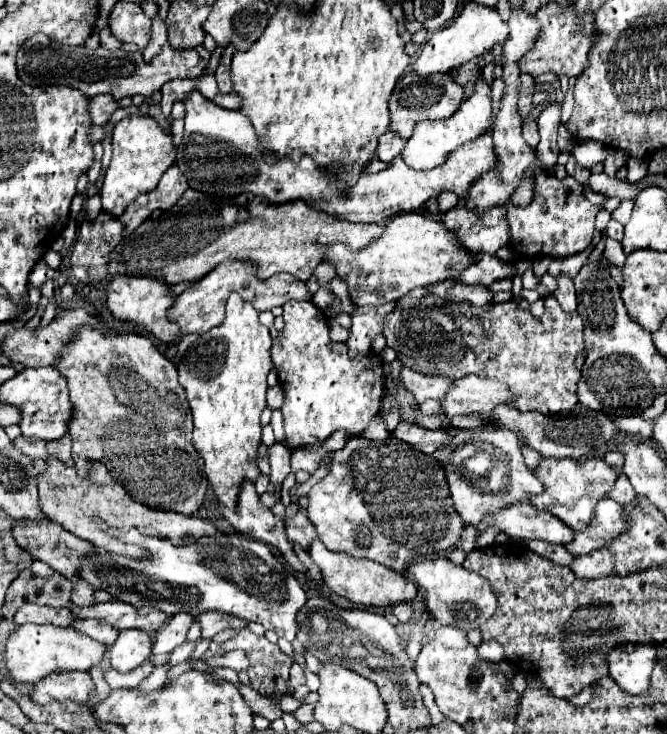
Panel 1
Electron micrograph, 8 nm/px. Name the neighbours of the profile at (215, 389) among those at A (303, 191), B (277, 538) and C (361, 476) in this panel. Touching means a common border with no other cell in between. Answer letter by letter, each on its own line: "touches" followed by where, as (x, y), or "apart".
A: apart
B: touches (237, 495)
C: apart

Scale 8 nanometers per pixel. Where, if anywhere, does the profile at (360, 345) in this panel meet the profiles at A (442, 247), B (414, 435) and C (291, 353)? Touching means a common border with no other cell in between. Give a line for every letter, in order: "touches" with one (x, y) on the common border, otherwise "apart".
A: touches (368, 305)
B: apart
C: touches (354, 358)

